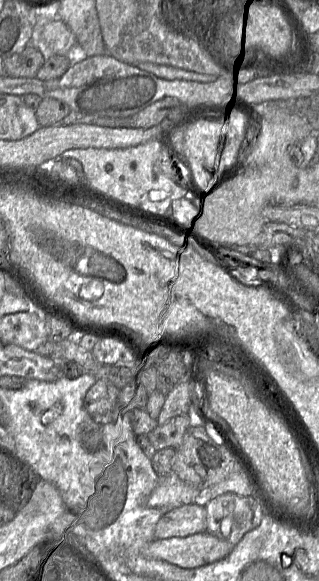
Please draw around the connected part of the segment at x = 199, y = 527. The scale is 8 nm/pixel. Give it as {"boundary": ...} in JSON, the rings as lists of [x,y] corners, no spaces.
{"boundary":[[[183,505],[165,513],[157,523],[154,538],[186,537],[206,532],[206,506]]]}

